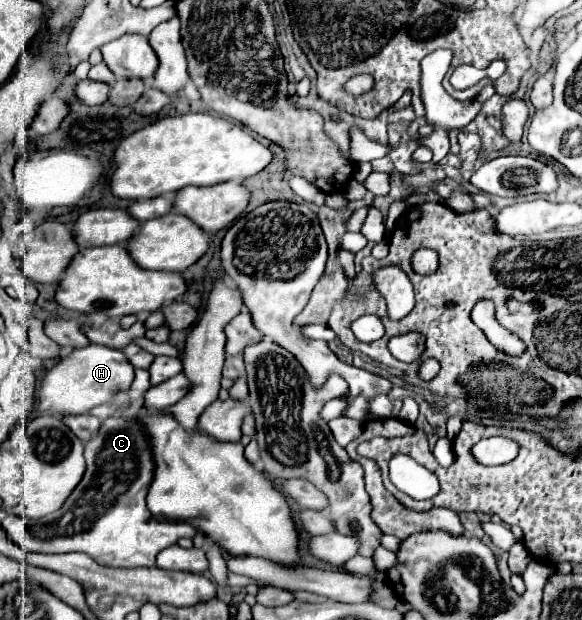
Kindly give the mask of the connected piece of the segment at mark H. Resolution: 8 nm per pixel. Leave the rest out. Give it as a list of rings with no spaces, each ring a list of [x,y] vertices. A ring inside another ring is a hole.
[[[90,343],[82,349],[74,349],[70,355],[60,359],[42,379],[38,391],[38,411],[56,417],[88,413],[92,407],[112,401],[114,395],[126,391],[134,379],[134,367],[128,363],[124,351],[110,349],[106,345]]]

